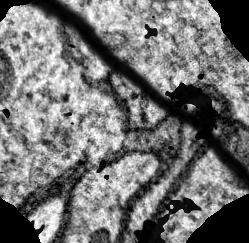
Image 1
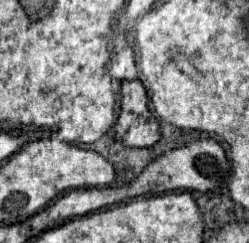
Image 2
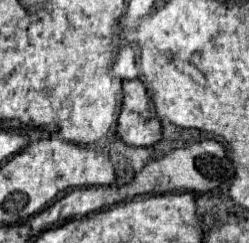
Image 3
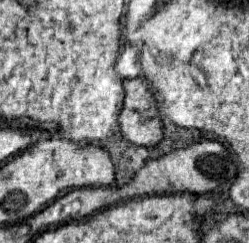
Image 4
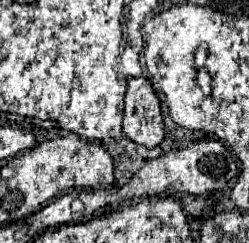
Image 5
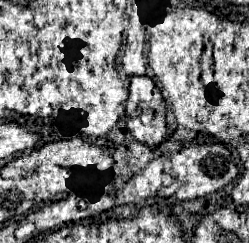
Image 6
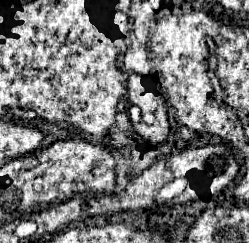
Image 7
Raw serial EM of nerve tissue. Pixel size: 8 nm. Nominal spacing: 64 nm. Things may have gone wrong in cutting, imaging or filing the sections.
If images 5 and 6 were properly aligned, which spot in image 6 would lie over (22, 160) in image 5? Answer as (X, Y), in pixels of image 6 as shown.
(22, 160)

